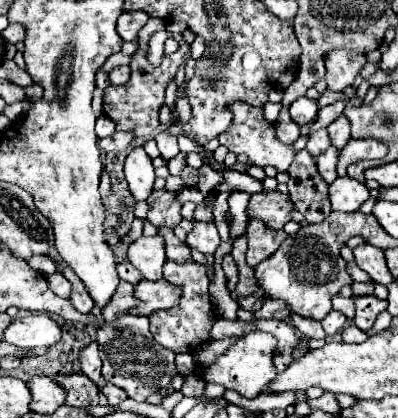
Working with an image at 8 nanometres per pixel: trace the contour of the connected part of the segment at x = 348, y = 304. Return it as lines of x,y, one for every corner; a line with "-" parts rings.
335,296
335,300
333,300
333,310
339,310
341,314
347,316
347,320
353,320
353,316
355,316
355,302
353,302
353,298

